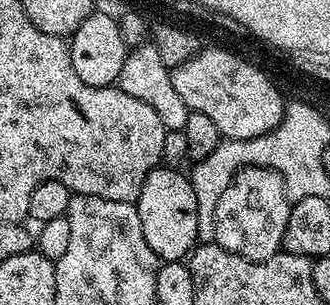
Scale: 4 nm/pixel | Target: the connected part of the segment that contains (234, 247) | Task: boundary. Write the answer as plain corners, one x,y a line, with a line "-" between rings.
245,166
233,177
231,184
227,184
223,196
219,196
211,227
212,241
227,252
235,252
235,256
243,256
252,262
271,260
271,256
282,253
281,241
287,228
290,205
291,200
285,194
285,185
276,170
270,170
268,166

